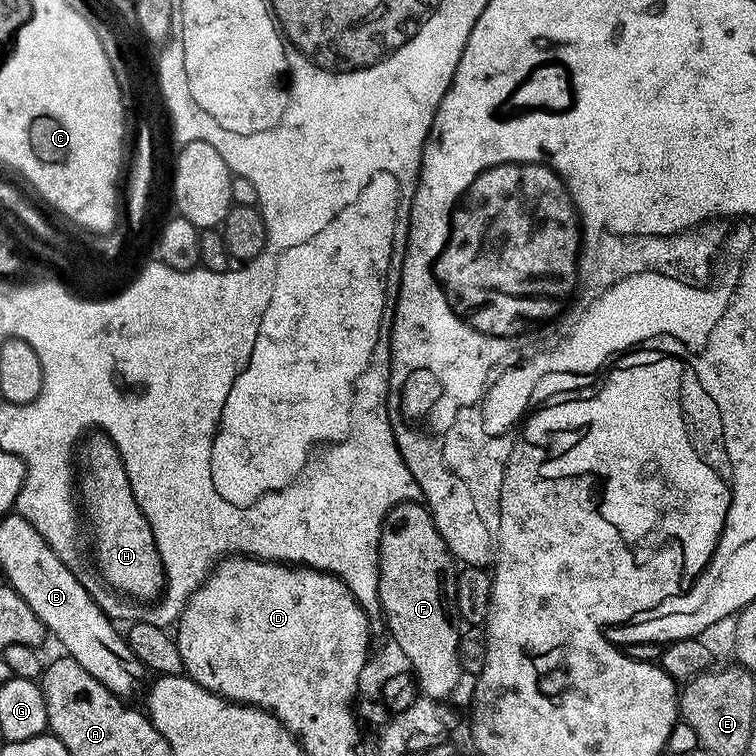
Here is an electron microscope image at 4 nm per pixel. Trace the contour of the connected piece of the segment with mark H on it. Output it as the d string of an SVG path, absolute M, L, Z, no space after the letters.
M92 434L84 444L84 453L78 456L78 492L84 495L82 508L88 511L88 520L92 523L92 544L96 547L96 568L100 571L99 579L113 592L131 598L137 602L152 602L164 590L164 563L158 554L150 522L142 514L126 474L126 466L109 436Z

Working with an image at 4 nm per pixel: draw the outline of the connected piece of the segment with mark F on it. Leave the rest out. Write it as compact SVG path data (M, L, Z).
M413 502L399 504L388 512L380 531L380 573L378 574L378 598L383 623L388 623L387 635L398 645L409 658L411 671L419 691L427 699L443 701L460 684L462 669L458 642L461 629L456 628L458 620L456 608L456 580L458 564L452 552L446 546L438 526L423 503Z

